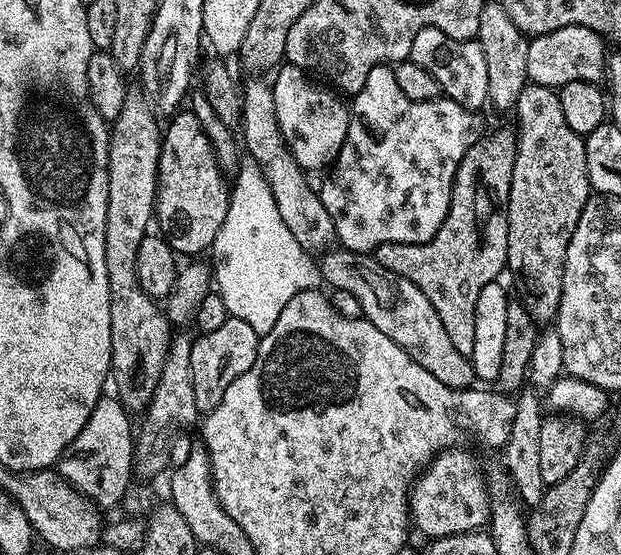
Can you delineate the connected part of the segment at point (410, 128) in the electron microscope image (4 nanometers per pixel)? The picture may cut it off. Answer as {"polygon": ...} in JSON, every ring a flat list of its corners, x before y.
{"polygon":[[392,65,374,67,374,71,370,71,370,75,366,75,366,83,362,87,362,91,358,91,351,98,348,134,342,143,342,151,331,166,330,172,327,174,329,177,325,179,324,186,319,186,318,189,326,211,330,211,330,219,334,219,336,241,343,248,354,251,355,253,371,254,382,243,417,245,418,243,426,243,431,239,438,231,438,227,442,227,442,223,450,211,450,199,452,198,452,188,454,187,454,179,456,178,458,167,462,163,466,151,470,151,473,143,480,140,482,136,480,121,476,117,479,116,473,110,454,103,450,98,443,95,437,97,435,101,415,101,414,99,408,99,405,92,402,91,402,87,398,85,396,71]]}

